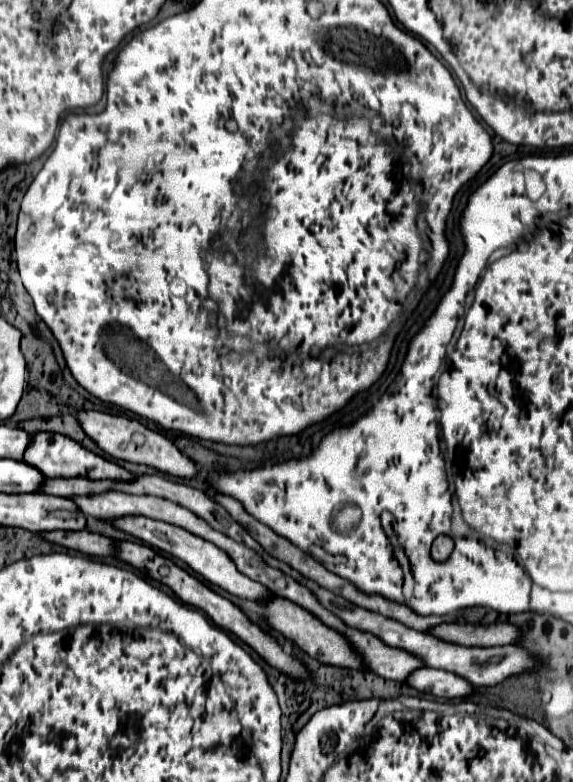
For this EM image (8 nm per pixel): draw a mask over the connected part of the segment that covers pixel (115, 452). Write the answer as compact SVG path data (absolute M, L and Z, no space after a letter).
M84 409L76 413L76 419L80 419L84 433L92 441L96 441L104 453L108 453L116 459L148 465L162 473L170 473L174 477L196 477L196 463L192 459L182 455L170 439L166 439L164 435L160 435L156 431L150 431L136 419L128 419L124 415L110 415L104 411L84 411Z

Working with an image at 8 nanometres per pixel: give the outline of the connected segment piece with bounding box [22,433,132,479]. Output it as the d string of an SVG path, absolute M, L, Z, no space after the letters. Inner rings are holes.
M36 433L32 435L32 443L28 445L28 451L24 451L24 463L36 467L46 477L90 477L90 479L132 479L132 475L118 467L112 461L102 459L100 455L94 455L86 447L80 447L74 439L68 439L64 435L48 435L48 433Z

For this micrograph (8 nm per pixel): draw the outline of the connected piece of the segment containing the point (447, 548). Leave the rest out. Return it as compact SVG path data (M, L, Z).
M440 535L434 539L432 543L432 559L434 561L446 561L452 553L452 547L454 547L454 541L446 535Z

